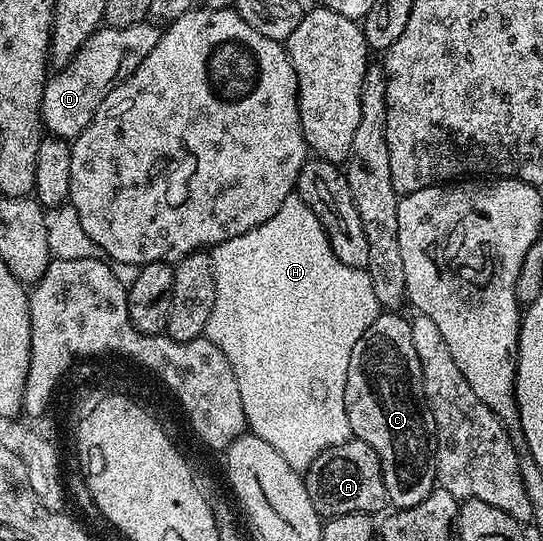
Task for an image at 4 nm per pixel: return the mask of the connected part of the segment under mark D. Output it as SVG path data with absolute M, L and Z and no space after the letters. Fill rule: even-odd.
M151 22L134 24L133 26L125 26L124 28L108 28L103 26L100 27L98 32L94 32L83 43L81 50L77 50L74 58L56 71L59 72L56 76L55 73L48 75L47 83L43 86L43 97L41 98L41 106L39 107L42 127L50 135L68 142L80 136L85 130L85 126L91 124L93 114L97 110L97 106L101 106L105 94L109 94L109 90L113 90L118 84L129 79L137 70L137 66L141 66L141 62L145 62L149 50L153 50L153 46L157 46L161 32L160 29L157 30L154 26L156 27Z

